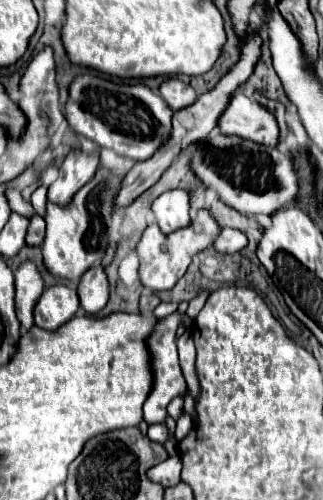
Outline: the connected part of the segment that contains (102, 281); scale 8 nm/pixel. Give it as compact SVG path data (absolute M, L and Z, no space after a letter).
M92 266L82 278L78 286L80 306L88 314L98 314L108 302L108 278L104 274L104 266Z

